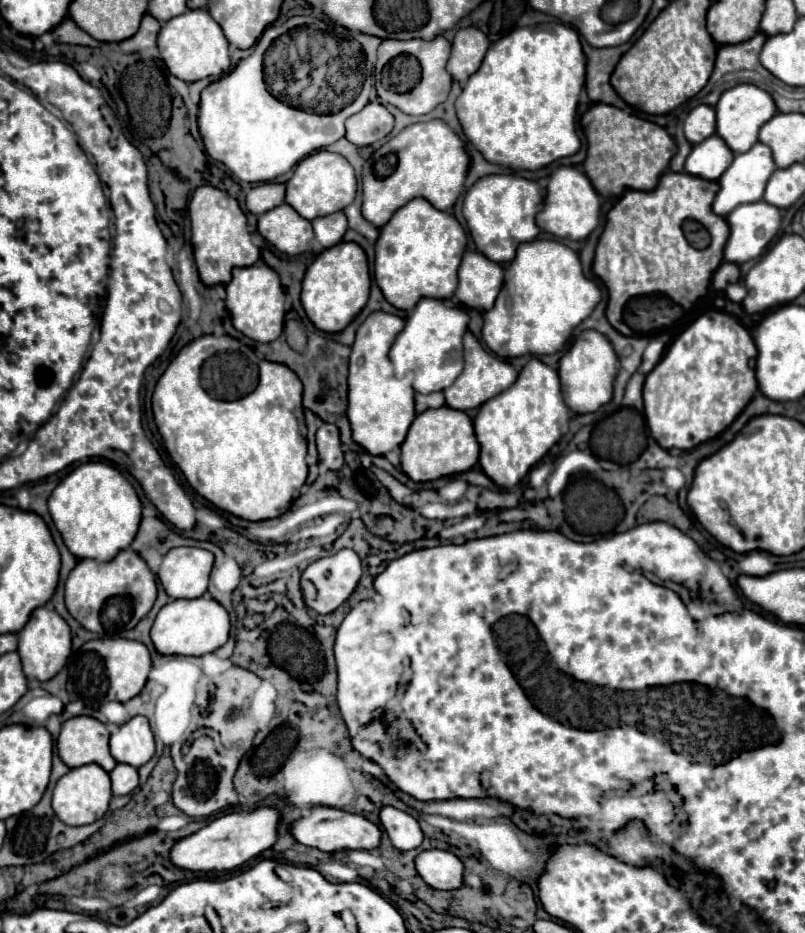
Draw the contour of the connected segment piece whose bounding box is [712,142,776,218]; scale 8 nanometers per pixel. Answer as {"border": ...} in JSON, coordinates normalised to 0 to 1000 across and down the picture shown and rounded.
{"border":[[[939,152],[934,156],[932,163],[927,165],[914,165],[912,167],[912,174],[904,178],[904,182],[894,189],[892,197],[894,197],[894,206],[889,208],[887,212],[887,219],[884,219],[884,225],[887,229],[902,234],[914,221],[919,219],[932,219],[932,217],[944,217],[947,210],[949,210],[949,202],[952,202],[952,195],[957,191],[957,186],[964,182],[964,176],[959,171],[959,161],[952,156],[952,154],[944,154]]]}

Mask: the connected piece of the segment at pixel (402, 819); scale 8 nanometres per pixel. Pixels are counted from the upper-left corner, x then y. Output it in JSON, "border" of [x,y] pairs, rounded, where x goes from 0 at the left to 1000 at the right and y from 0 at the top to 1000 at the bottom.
{"border":[[[477,864],[472,868],[472,881],[489,909],[512,911],[524,905],[524,890],[519,885],[519,879],[507,870],[499,870],[489,864]]]}

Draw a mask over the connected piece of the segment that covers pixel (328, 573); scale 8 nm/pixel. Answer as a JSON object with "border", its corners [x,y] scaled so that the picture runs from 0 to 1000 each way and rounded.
{"border":[[[427,587],[427,589],[420,589],[412,596],[393,600],[390,605],[385,605],[375,613],[375,620],[373,620],[373,628],[375,628],[380,650],[385,650],[395,658],[415,656],[440,635],[447,617],[450,617],[450,602],[447,602],[447,598],[445,598],[445,594],[440,589]]]}

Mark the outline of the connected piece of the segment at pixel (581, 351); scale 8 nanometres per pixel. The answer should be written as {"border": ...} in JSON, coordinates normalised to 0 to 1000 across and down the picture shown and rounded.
{"border":[[[725,354],[711,373],[696,384],[693,403],[698,409],[698,424],[703,435],[716,444],[733,444],[748,437],[760,429],[760,412],[765,405],[768,384],[763,379],[763,373],[758,364],[740,356],[740,354]]]}

